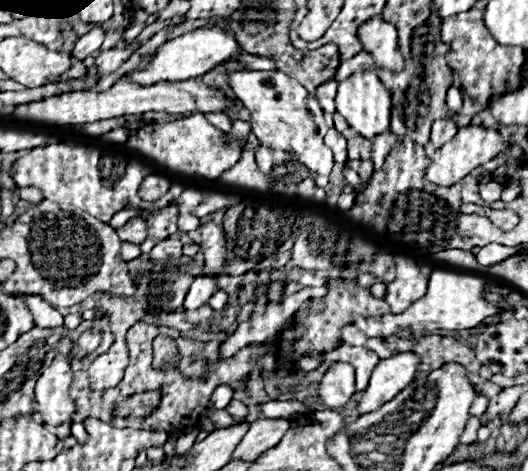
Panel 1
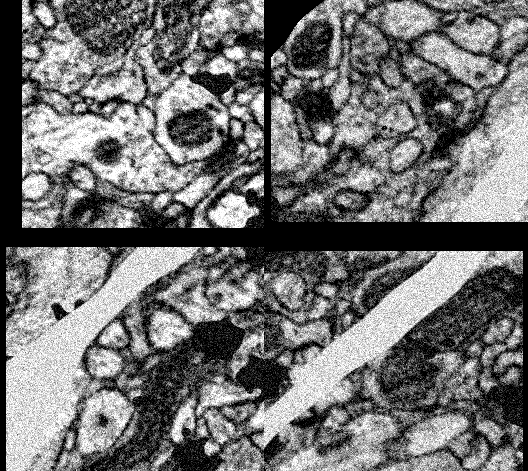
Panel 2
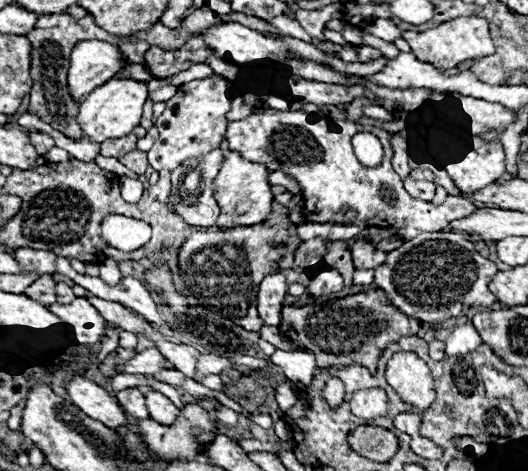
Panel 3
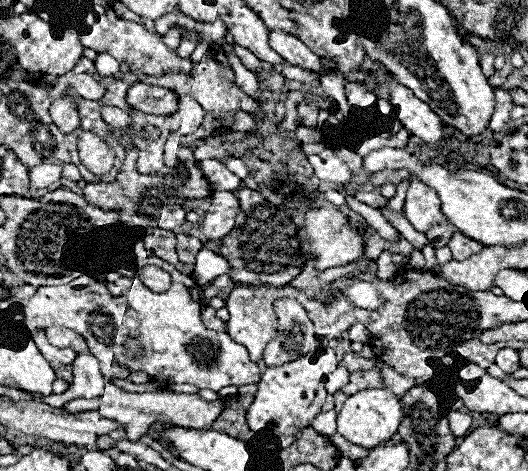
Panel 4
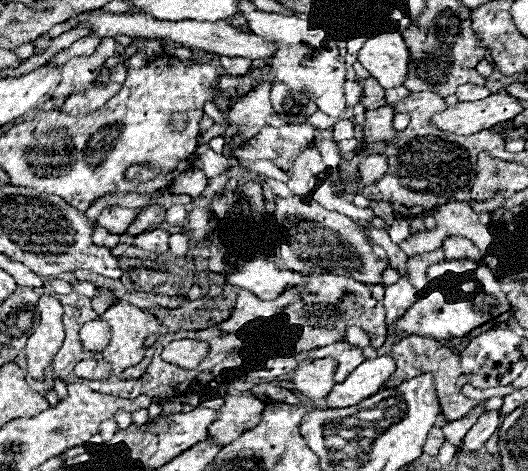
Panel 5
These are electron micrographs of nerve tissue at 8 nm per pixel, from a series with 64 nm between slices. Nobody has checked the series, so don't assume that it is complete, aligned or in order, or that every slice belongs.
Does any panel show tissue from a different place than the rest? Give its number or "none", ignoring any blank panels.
none

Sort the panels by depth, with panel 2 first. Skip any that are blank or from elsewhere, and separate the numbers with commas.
2, 3, 4, 1, 5

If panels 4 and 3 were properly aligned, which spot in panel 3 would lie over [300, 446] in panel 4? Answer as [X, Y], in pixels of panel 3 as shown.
[182, 70]

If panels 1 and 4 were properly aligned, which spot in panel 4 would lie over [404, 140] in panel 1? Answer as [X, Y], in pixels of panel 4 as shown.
[411, 391]

